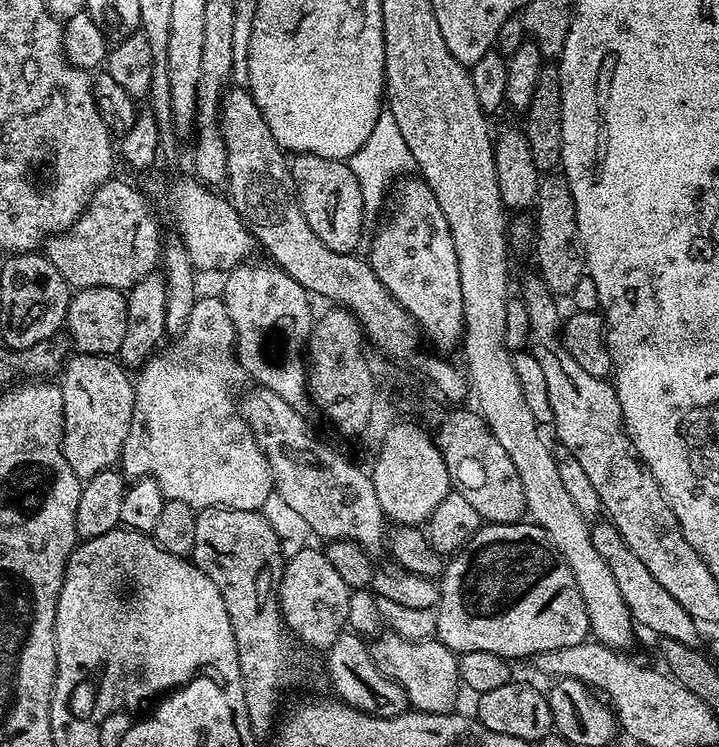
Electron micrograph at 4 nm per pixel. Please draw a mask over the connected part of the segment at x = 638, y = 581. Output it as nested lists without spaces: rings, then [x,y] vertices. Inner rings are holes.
[[[610,522],[603,523],[592,524],[594,550],[598,550],[602,562],[606,562],[606,566],[610,566],[610,574],[614,574],[614,583],[618,586],[618,594],[622,594],[622,602],[626,602],[633,621],[639,627],[641,624],[646,631],[653,632],[656,638],[673,640],[691,646],[699,645],[699,630],[701,631],[701,629],[698,627],[698,621],[690,614],[686,614],[686,610],[682,610],[682,606],[678,606],[678,602],[674,602],[674,598],[670,598],[670,594],[666,594],[663,586],[658,586],[654,574],[650,574],[650,570],[646,570],[646,566],[640,561],[638,554],[634,554],[634,550],[630,550],[630,546],[626,546],[620,531]]]

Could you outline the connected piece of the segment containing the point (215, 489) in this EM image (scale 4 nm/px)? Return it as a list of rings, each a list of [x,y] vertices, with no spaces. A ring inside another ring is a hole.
[[[201,295],[193,304],[184,331],[172,342],[172,345],[169,343],[163,351],[146,361],[139,369],[140,377],[135,377],[133,417],[130,418],[129,434],[120,452],[119,471],[128,478],[153,476],[165,500],[181,500],[197,510],[233,508],[261,511],[266,498],[270,498],[274,491],[272,471],[239,410],[237,397],[232,397],[228,380],[224,377],[224,363],[236,347],[236,331],[223,299],[219,295]]]

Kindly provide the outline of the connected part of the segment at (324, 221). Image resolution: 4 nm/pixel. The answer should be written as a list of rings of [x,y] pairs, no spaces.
[[[305,152],[297,155],[291,165],[302,214],[306,222],[310,222],[310,230],[314,230],[330,250],[355,253],[364,232],[366,209],[362,186],[358,186],[358,178],[354,178],[351,163]]]

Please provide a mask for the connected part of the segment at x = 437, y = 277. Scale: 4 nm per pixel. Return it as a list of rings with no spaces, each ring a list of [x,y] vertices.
[[[401,179],[395,185],[390,196],[392,217],[377,230],[376,237],[372,240],[372,253],[367,253],[366,259],[374,274],[378,274],[382,286],[390,290],[392,297],[420,325],[427,343],[429,340],[434,347],[441,348],[436,350],[448,354],[455,344],[457,347],[461,343],[464,335],[462,278],[458,278],[458,254],[454,254],[450,222],[446,222],[446,214],[442,214],[438,198],[434,198],[430,186],[423,180],[408,179]]]

